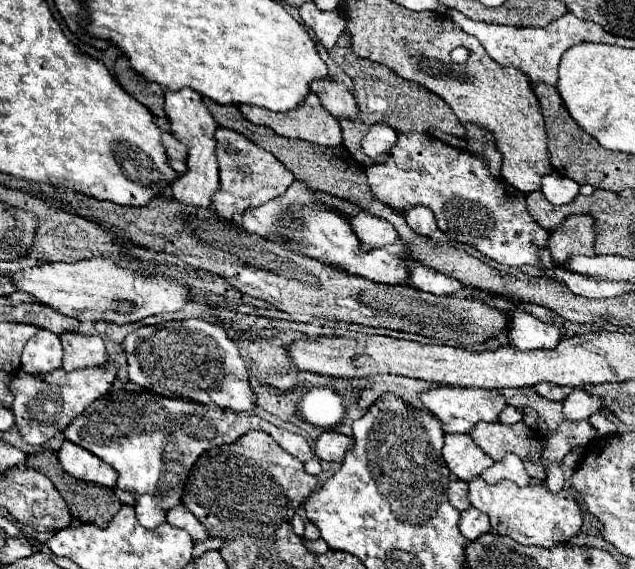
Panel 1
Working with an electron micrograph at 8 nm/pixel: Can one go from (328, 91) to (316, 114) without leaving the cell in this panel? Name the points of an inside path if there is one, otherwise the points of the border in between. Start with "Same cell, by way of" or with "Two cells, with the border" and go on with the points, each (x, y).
Two cells, with the border (312, 92), (316, 93), (319, 96), (319, 99), (321, 100), (323, 107), (333, 117), (335, 117), (335, 119), (338, 122), (340, 122)

